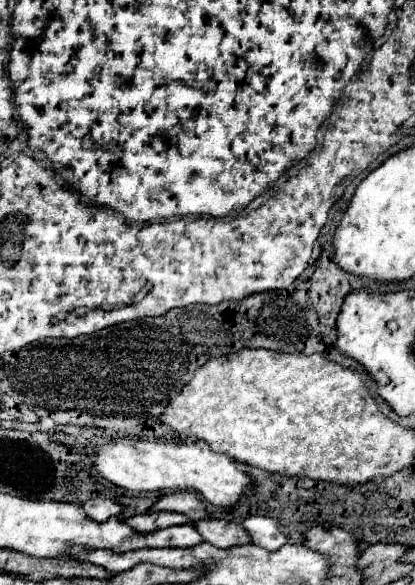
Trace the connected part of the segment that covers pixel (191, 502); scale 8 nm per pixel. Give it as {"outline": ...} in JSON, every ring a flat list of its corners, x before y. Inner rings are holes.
{"outline":[[180,490,174,494,166,494,162,496,156,506,152,506,152,510,168,510,168,512,180,512,186,514,188,518,202,520,202,518,210,518,210,514,206,512,206,504,204,500,198,498,198,494,190,492,190,490]]}

